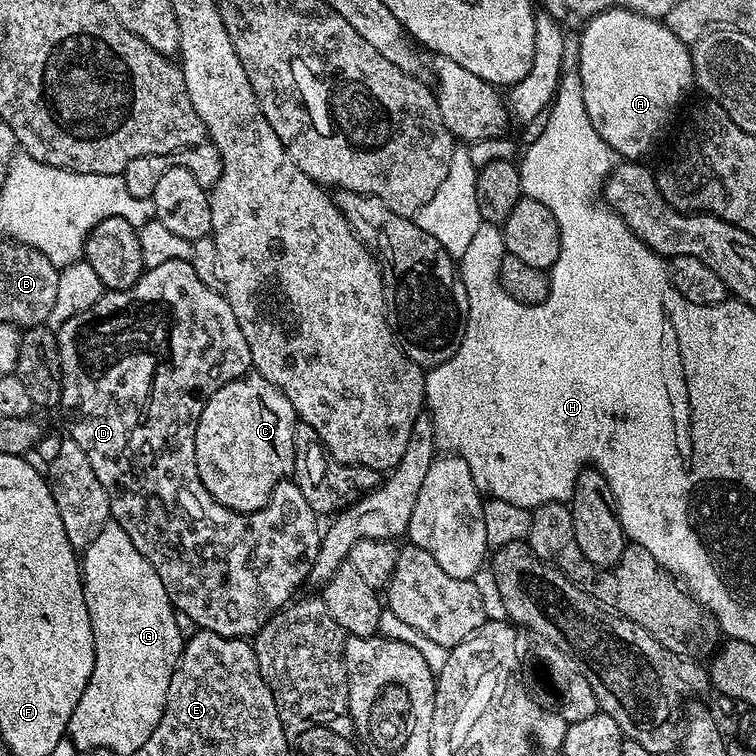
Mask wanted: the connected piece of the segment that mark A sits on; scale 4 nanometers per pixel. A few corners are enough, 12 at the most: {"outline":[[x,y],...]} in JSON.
{"outline":[[607,8],[580,41],[582,102],[639,161],[694,88],[663,19]]}

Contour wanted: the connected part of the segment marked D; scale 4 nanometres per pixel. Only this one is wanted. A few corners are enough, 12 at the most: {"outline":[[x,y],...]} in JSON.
{"outline":[[164,260],[59,325],[59,407],[197,629],[305,587],[295,482],[237,512],[196,427],[249,375],[227,296]]}

